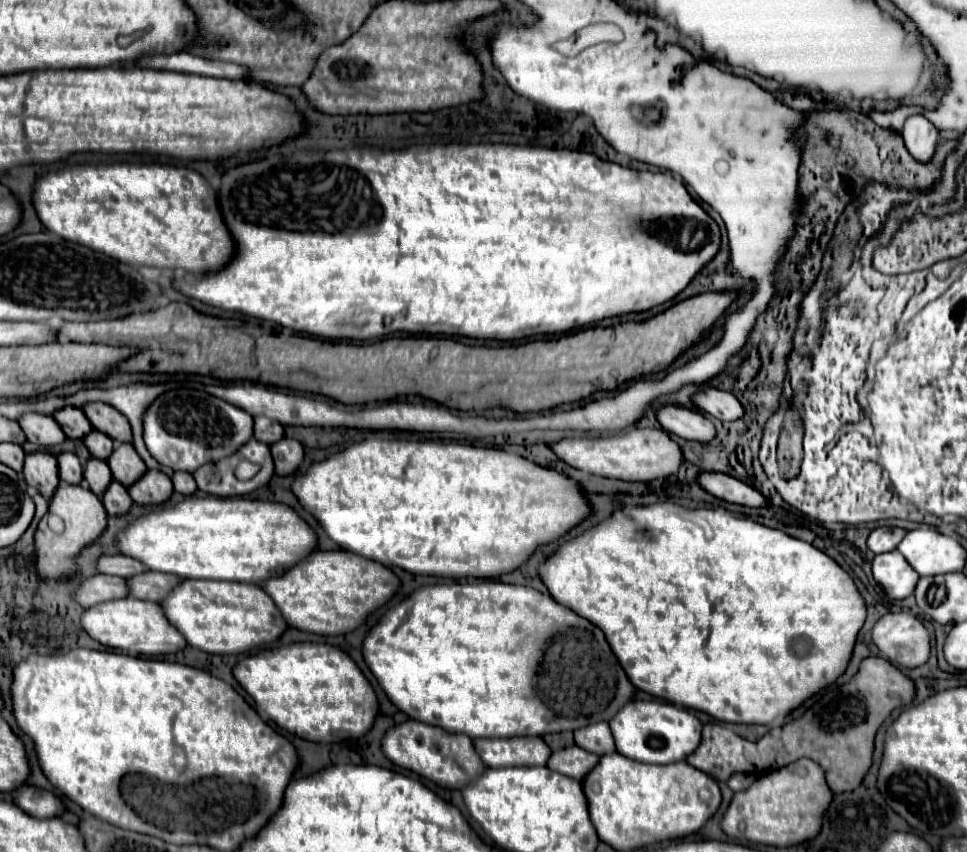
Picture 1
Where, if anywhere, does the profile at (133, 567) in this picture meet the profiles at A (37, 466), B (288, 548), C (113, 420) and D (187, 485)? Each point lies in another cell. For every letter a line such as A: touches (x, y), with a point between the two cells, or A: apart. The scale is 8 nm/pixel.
A: apart
B: touches (135, 559)
C: apart
D: apart

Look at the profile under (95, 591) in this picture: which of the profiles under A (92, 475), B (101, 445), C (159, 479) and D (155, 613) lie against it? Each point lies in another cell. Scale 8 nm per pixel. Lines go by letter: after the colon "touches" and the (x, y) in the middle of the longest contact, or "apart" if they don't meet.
A: apart
B: apart
C: apart
D: touches (106, 601)

